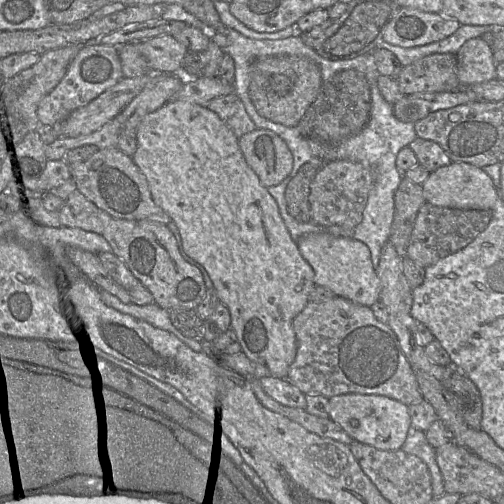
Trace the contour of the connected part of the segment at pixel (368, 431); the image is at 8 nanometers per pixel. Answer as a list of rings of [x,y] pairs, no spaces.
[[[342,394],[329,398],[329,418],[337,423],[354,441],[384,451],[396,451],[403,446],[411,417],[408,406],[398,400],[373,394]]]

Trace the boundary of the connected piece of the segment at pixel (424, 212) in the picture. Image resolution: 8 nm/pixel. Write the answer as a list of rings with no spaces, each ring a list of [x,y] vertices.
[[[425,202],[418,211],[407,257],[426,268],[470,244],[489,224],[492,210],[453,209]]]

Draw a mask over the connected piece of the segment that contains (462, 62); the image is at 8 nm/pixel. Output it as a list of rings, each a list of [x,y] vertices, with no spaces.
[[[481,37],[465,42],[456,53],[456,58],[461,87],[496,79],[496,61],[492,49]]]

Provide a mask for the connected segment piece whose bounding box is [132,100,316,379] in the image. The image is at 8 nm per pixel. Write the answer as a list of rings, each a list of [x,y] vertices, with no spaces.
[[[169,100],[159,109],[146,115],[139,124],[136,132],[136,151],[132,156],[132,160],[144,174],[153,201],[177,225],[184,252],[190,258],[200,263],[208,272],[219,302],[223,303],[229,309],[231,317],[230,329],[234,330],[242,352],[251,361],[263,366],[267,371],[267,376],[286,379],[297,352],[297,340],[292,322],[309,302],[309,294],[316,286],[314,281],[315,274],[309,263],[302,257],[297,242],[292,239],[285,226],[277,202],[270,195],[267,188],[261,184],[256,173],[247,164],[240,150],[238,138],[219,116],[209,108],[188,101]]]

